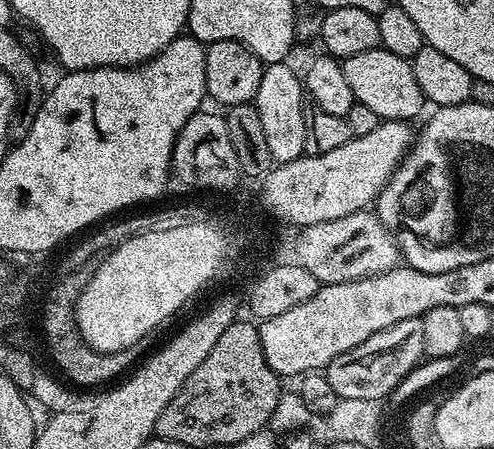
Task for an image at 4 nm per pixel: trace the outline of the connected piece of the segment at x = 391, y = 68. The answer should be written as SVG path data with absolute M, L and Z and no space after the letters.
M379 48L343 58L341 64L355 102L365 104L372 112L376 112L379 120L409 123L424 107L420 84L416 84L416 72L412 72L410 67L411 59Z

